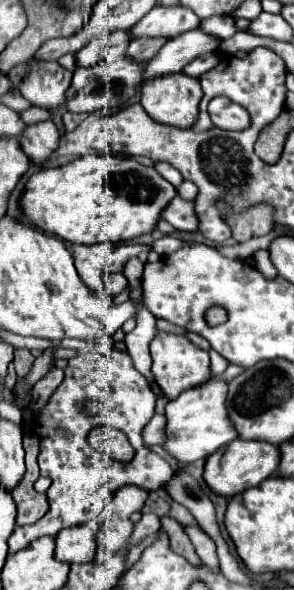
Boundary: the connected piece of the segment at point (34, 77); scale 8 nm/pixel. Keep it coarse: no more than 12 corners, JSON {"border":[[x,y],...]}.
{"border":[[38,61],[20,93],[34,107],[62,109],[72,71]]}

